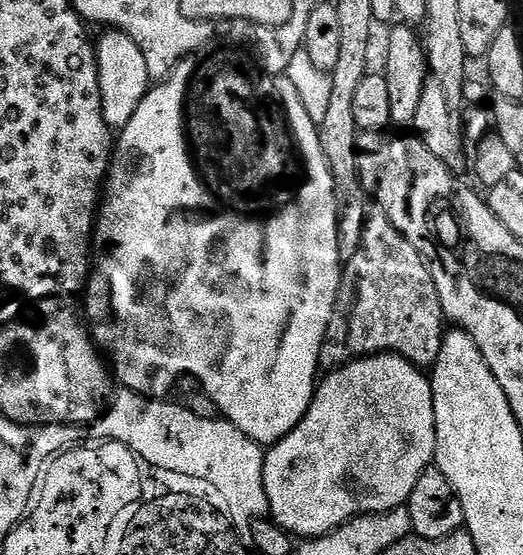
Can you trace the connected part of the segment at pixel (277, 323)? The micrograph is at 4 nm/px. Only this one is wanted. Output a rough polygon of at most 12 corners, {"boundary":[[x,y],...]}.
{"boundary":[[187,62],[119,132],[83,306],[125,391],[196,375],[255,443],[312,404],[336,190],[224,215],[180,139]]}

